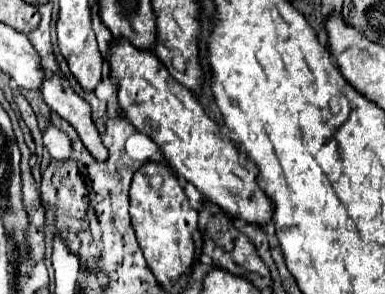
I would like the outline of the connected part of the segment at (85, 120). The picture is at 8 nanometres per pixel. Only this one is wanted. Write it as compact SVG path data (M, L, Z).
M47 74L45 82L41 86L41 94L43 94L47 106L77 130L81 142L85 144L85 148L91 152L91 156L97 162L103 162L109 158L107 148L91 118L89 104L79 94L73 92L73 88L69 86L67 80L63 80L55 74Z

